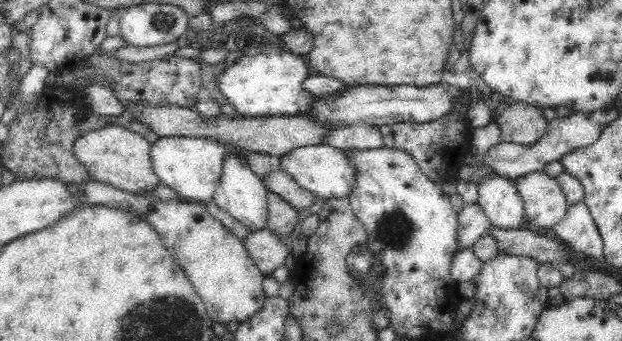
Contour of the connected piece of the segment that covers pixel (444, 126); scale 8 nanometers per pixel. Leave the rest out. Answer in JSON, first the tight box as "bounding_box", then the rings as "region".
{"bounding_box":[380,88,474,187],"region":[[[450,88],[452,107],[443,116],[426,123],[409,121],[406,123],[384,124],[380,127],[380,133],[385,147],[398,148],[408,152],[422,172],[441,187],[442,184],[457,179],[461,167],[466,165],[465,158],[471,148],[474,127],[468,120],[467,112],[471,108],[473,89],[465,90]]]}

